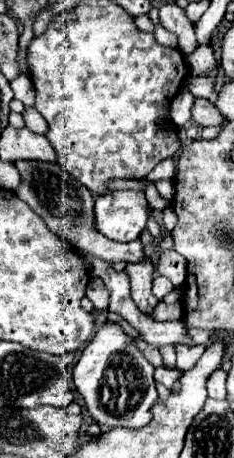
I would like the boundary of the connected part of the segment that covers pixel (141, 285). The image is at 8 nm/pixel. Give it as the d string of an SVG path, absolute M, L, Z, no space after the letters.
M143 258L137 264L127 264L125 268L129 280L131 280L131 298L139 306L141 312L151 314L153 306L157 304L157 298L151 294L151 282L153 282L153 262L151 258Z

